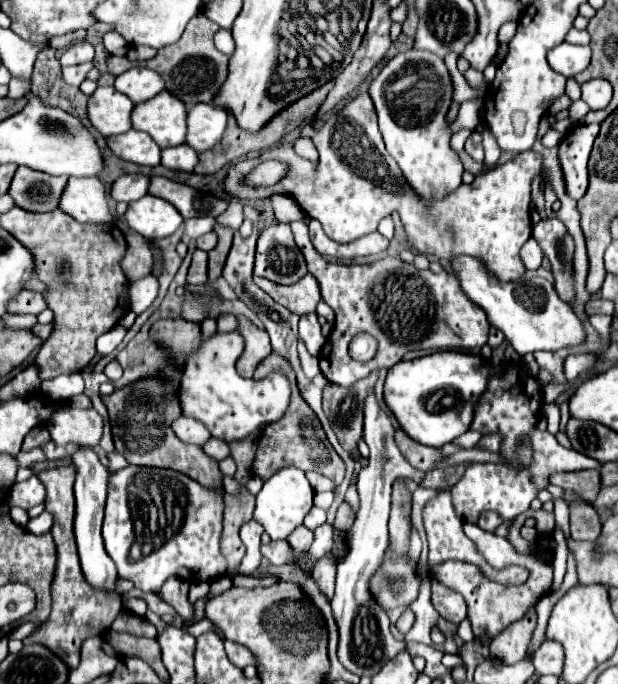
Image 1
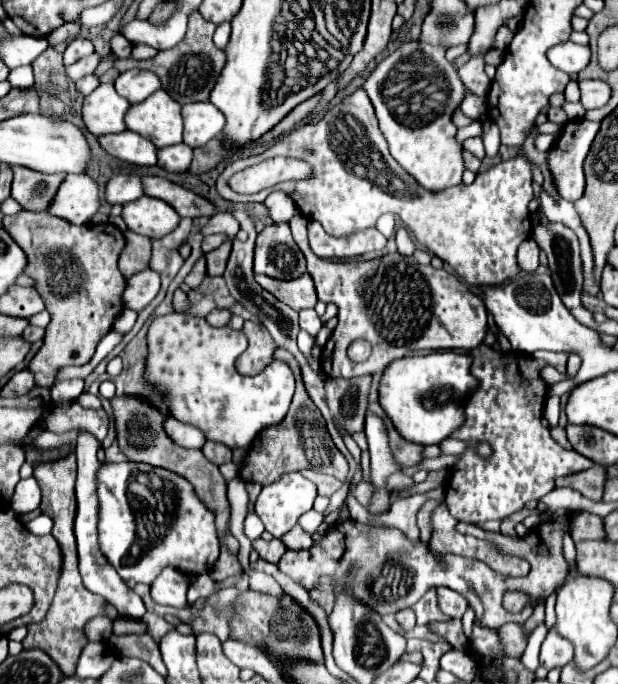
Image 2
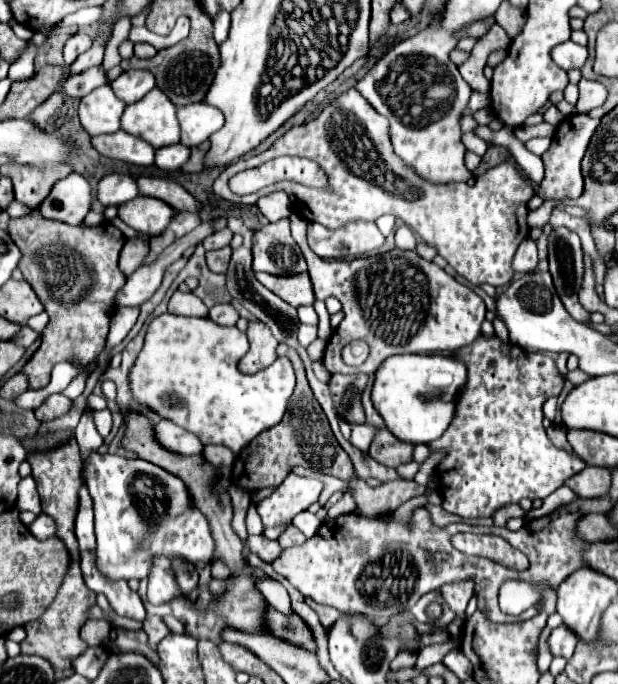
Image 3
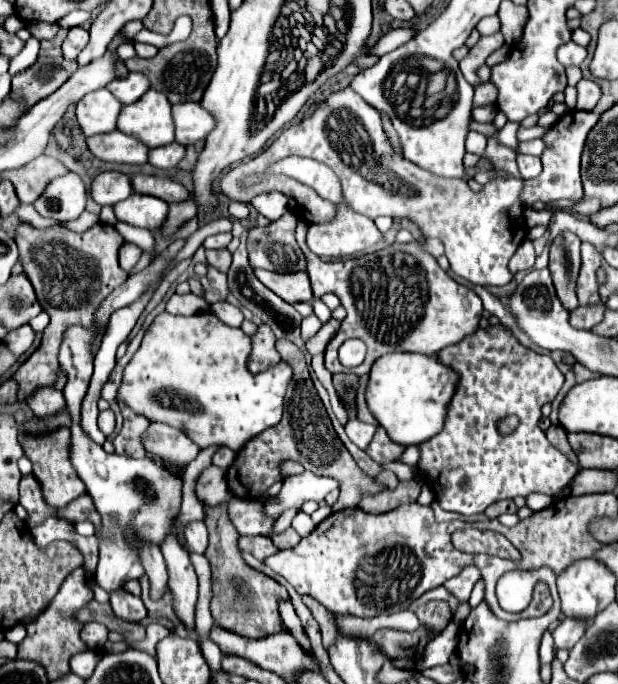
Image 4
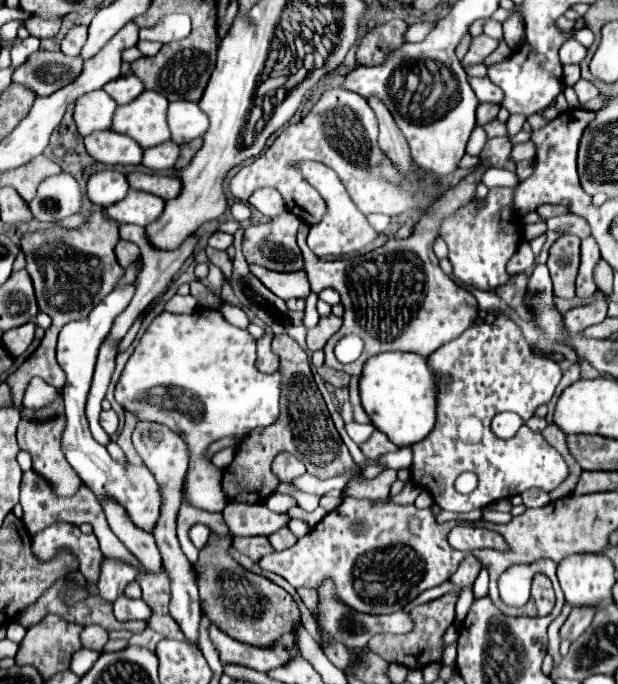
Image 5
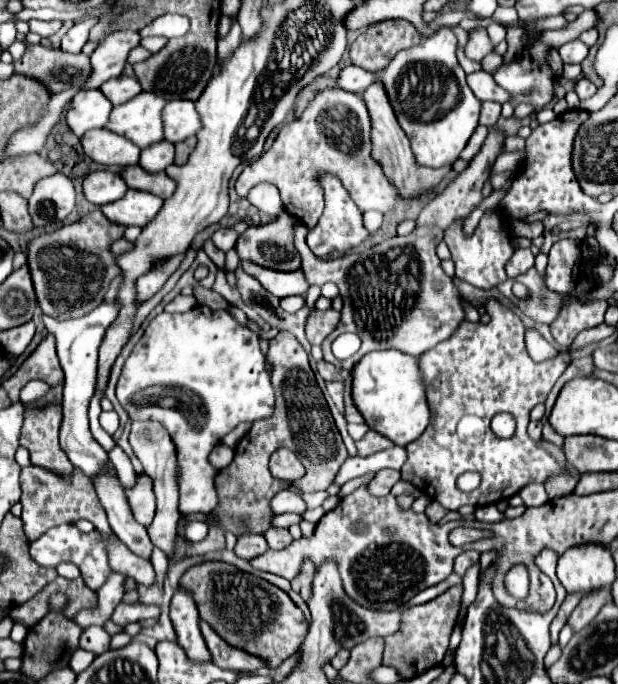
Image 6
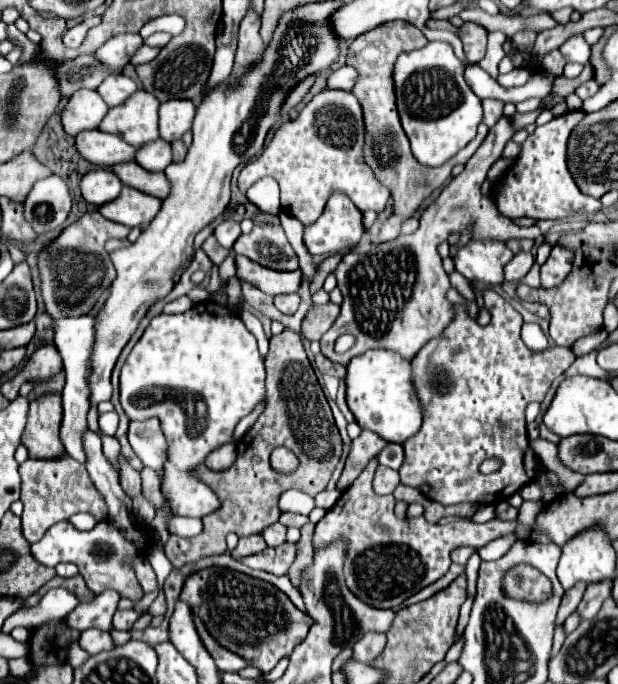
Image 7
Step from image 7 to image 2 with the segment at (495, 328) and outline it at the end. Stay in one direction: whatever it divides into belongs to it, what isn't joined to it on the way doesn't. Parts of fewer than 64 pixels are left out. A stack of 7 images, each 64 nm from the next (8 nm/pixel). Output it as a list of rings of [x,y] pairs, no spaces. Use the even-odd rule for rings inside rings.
[[[480,346],[470,352],[474,358],[472,364],[472,374],[480,380],[480,388],[476,394],[470,396],[466,404],[466,422],[464,428],[454,432],[456,438],[470,440],[470,448],[462,454],[460,462],[452,468],[452,480],[446,486],[446,504],[452,516],[460,522],[468,524],[480,524],[486,520],[504,520],[510,514],[522,510],[526,502],[530,500],[540,500],[544,494],[548,494],[554,488],[554,480],[560,476],[568,476],[574,472],[582,472],[594,466],[592,460],[586,460],[580,456],[576,450],[564,450],[556,440],[550,436],[550,430],[542,426],[542,406],[546,400],[548,386],[544,384],[540,376],[540,368],[546,366],[542,360],[536,360],[532,356],[524,354],[498,354],[488,346]],[[478,442],[490,442],[494,454],[488,460],[482,460],[474,454],[474,446]]]

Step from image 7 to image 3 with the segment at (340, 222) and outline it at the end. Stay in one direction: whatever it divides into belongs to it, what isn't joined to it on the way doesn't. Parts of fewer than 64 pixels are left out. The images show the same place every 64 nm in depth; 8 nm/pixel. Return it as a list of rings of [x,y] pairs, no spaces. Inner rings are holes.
[[[280,156],[274,158],[258,168],[242,170],[230,180],[230,190],[234,194],[252,194],[260,188],[266,188],[274,182],[282,180],[296,180],[308,186],[324,186],[326,176],[320,172],[318,164],[306,158],[294,158],[294,156]],[[356,222],[340,232],[332,232],[318,223],[308,224],[308,246],[320,258],[356,258],[384,244],[384,236],[374,222]]]

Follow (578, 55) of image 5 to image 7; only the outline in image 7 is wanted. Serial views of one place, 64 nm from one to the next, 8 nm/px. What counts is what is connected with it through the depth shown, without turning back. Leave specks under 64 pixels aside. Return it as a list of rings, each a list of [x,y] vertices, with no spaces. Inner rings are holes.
[[[582,34],[580,36],[572,36],[572,40],[566,40],[560,46],[560,52],[562,52],[566,62],[586,64],[588,58],[590,58],[590,46],[586,44],[586,40],[582,40]]]

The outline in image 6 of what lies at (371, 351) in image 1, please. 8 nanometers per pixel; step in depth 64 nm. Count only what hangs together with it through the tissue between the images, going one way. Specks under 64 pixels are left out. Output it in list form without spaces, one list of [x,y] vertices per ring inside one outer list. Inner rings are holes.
[[[342,334],[334,340],[332,352],[338,360],[346,360],[360,350],[360,338],[356,334]]]

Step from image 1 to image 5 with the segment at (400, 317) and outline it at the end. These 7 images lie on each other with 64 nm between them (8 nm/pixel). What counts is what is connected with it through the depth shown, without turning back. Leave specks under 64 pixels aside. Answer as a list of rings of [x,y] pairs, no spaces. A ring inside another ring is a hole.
[[[480,162],[476,172],[464,178],[458,186],[450,188],[446,196],[436,202],[432,212],[420,218],[410,238],[392,238],[384,246],[364,256],[344,260],[320,260],[306,246],[306,228],[310,226],[300,224],[298,246],[304,256],[304,270],[308,274],[312,292],[320,294],[326,288],[332,288],[342,296],[344,306],[344,324],[324,346],[326,366],[334,370],[344,370],[350,376],[360,376],[366,360],[376,354],[400,350],[430,356],[432,352],[436,352],[436,348],[458,338],[464,330],[474,326],[478,318],[478,302],[466,288],[458,286],[450,276],[442,272],[442,268],[438,266],[438,258],[432,252],[432,242],[438,236],[438,222],[444,216],[452,214],[454,208],[474,198],[474,186],[480,182],[484,170],[486,166]],[[348,334],[356,334],[364,340],[364,354],[354,364],[338,364],[338,360],[334,358],[334,346],[342,336]]]

